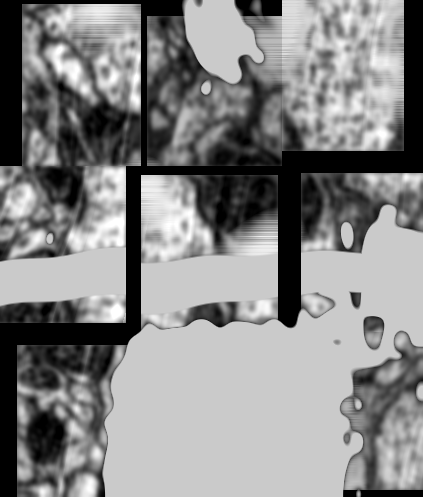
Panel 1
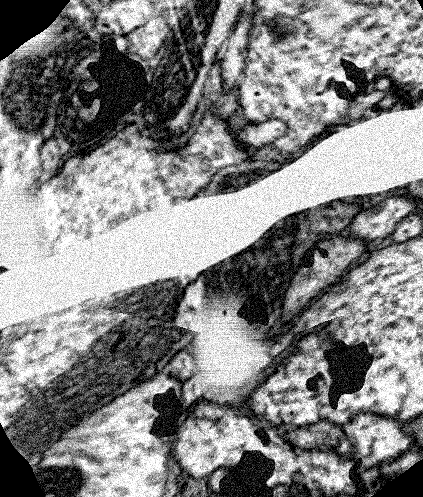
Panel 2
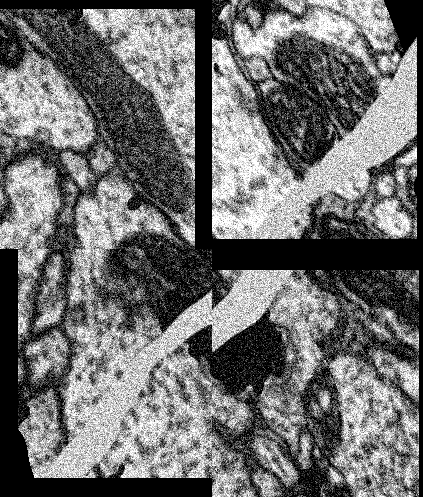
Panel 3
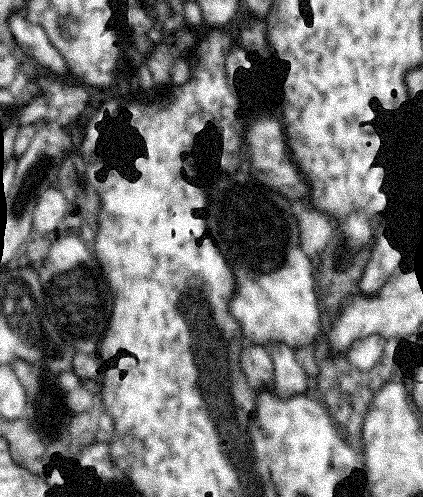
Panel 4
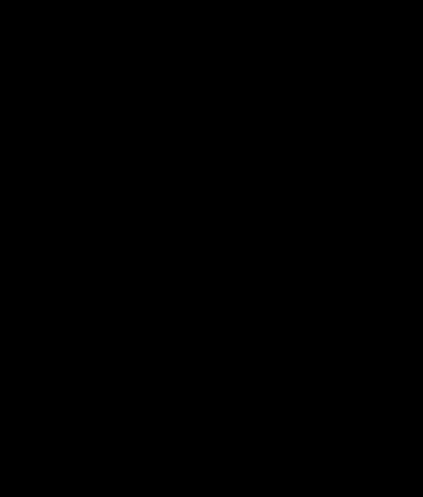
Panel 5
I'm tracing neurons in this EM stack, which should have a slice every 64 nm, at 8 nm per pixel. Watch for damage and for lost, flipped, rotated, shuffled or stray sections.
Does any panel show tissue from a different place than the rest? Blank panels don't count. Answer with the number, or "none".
none

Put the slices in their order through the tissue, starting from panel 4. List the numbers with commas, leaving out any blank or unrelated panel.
4, 1, 3, 2

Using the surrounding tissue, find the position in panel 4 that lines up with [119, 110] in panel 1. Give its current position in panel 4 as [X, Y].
[96, 93]

